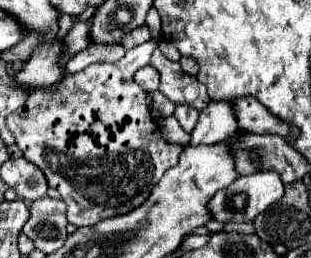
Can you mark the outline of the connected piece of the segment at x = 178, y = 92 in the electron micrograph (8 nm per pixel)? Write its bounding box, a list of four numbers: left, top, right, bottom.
[149,50,211,110]

